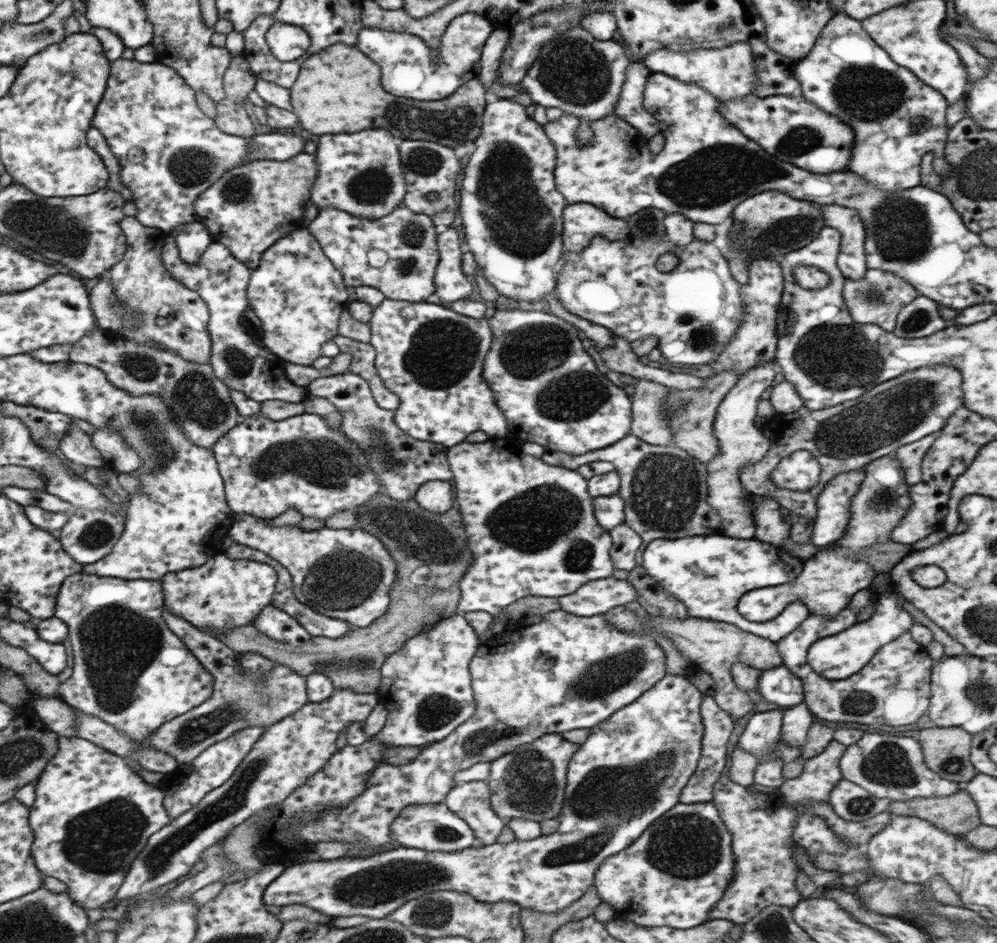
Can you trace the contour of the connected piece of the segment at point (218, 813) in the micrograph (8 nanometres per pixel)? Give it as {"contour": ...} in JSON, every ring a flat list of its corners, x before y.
{"contour":[[350,688,334,689,329,698,318,703,308,702,269,725,221,786,210,790,196,806,149,836,147,846,133,860,124,882,112,896,113,906,189,874,203,852,237,824,270,804,280,803,317,772,337,750,334,743,337,734,348,722,358,722,362,729,366,716,377,703,376,693,356,693]]}

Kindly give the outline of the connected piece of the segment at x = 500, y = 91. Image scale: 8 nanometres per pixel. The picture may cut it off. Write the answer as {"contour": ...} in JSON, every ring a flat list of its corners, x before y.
{"contour":[[505,28,492,30,485,40,478,61,479,83,483,85,484,91,489,99,509,99,517,96,521,91,520,85,502,85,497,82,497,70,499,70,499,59,503,49,509,43,509,31]]}

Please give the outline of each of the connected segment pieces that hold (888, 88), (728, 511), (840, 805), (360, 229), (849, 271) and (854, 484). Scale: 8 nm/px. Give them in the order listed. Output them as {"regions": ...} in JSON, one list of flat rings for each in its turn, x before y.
{"regions":[[[835,13,820,31,813,48,794,66,799,95,819,110,836,116,853,130,853,148,845,170,864,178,883,192,905,190,920,181,919,163,925,152,943,154,948,129,945,122,947,101,940,92,915,78,909,70,894,64,889,55,865,33,860,22,844,13]],[[774,360,763,362,742,374,737,382,723,395,712,422,712,433,717,439,717,454,705,464,707,482,706,504,721,519,720,534,729,538,747,540,754,538,754,524,749,518,743,496,747,493,739,482,740,468,759,462,768,451,769,441,759,430,755,406,765,388,771,384,780,367]],[[841,779,828,794,832,811,847,822,863,822,868,818,890,810,891,800,875,798,860,786]],[[397,206,388,215,366,219,350,215,341,209,323,207,305,228,315,237,329,262,340,272,343,285,354,288,370,286,381,292,385,299,409,302,423,301,434,293,433,278,438,252,435,229,428,216]],[[820,205,825,227,834,228,840,234,840,247,836,265,844,279,860,280,868,269,865,262,865,227,854,208,839,205]],[[863,469,850,470,833,476,817,498,817,512,812,520,809,544,815,547,835,543,846,533,849,503,863,481]]]}

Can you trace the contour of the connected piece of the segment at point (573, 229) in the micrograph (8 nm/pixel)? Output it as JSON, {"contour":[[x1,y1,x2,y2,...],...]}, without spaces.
{"contour":[[565,204,561,213,561,250,562,255,566,252,579,252,591,242,595,235,601,234,607,240,621,240,629,234,629,227,626,220,617,220,609,216,603,210,589,206,589,204]]}

